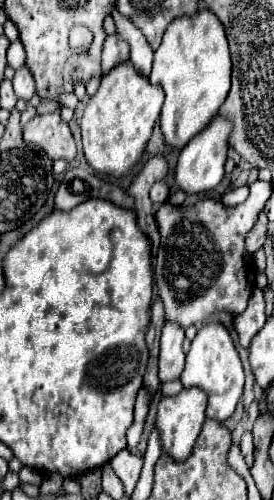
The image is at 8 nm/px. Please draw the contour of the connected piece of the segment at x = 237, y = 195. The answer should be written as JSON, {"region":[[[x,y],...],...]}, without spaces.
{"region":[[[242,186],[242,188],[234,188],[234,190],[226,192],[226,194],[222,196],[222,204],[230,208],[230,206],[236,206],[236,204],[244,202],[246,198],[248,198],[248,186]]]}

